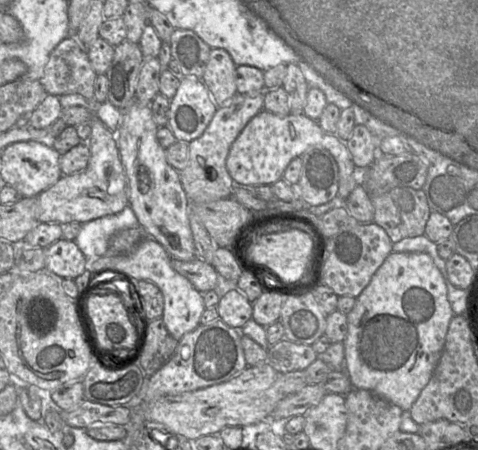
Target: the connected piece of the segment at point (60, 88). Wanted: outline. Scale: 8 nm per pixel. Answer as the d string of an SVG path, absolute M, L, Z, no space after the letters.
M67 37L50 53L39 82L48 94L79 94L94 99L96 76L87 50L76 37Z

